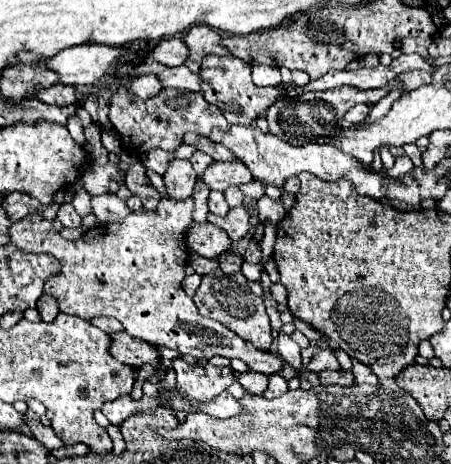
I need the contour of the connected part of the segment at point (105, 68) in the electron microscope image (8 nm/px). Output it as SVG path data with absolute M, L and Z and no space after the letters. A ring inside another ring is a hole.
M79 44L45 60L45 64L59 74L61 84L83 86L101 82L109 72L109 66L115 64L123 54L125 48L117 46Z

